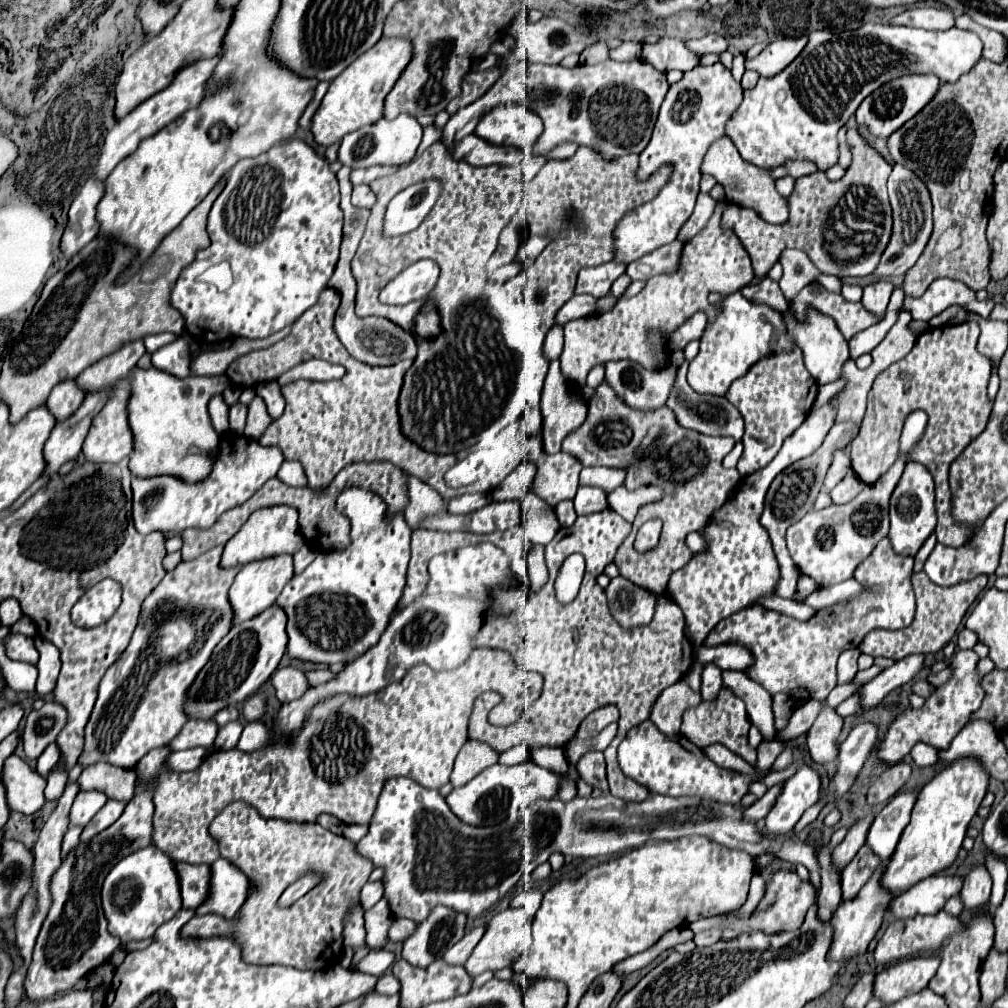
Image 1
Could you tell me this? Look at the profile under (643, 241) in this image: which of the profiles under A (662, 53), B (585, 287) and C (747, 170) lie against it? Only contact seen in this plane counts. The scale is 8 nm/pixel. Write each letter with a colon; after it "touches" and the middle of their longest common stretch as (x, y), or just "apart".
A: touches (691, 69)
B: touches (619, 262)
C: touches (706, 153)

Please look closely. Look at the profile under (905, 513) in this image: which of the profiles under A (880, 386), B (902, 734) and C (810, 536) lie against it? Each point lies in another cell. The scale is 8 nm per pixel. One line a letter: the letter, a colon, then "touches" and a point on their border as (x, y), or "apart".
A: touches (934, 487)
B: apart
C: touches (890, 496)

